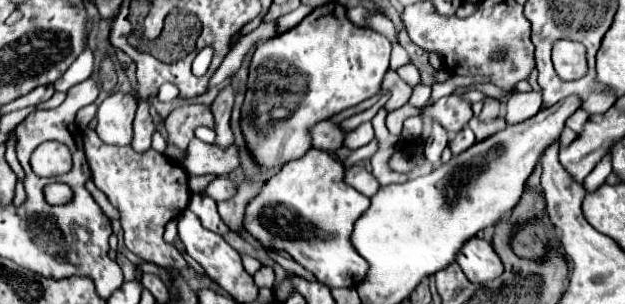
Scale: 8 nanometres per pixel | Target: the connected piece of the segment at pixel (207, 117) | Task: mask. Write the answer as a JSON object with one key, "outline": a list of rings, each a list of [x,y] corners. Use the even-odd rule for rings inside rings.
{"outline":[[[181,104],[167,116],[167,142],[173,144],[177,150],[187,154],[187,146],[193,140],[193,130],[197,126],[213,128],[213,114],[211,108],[205,104]]]}

